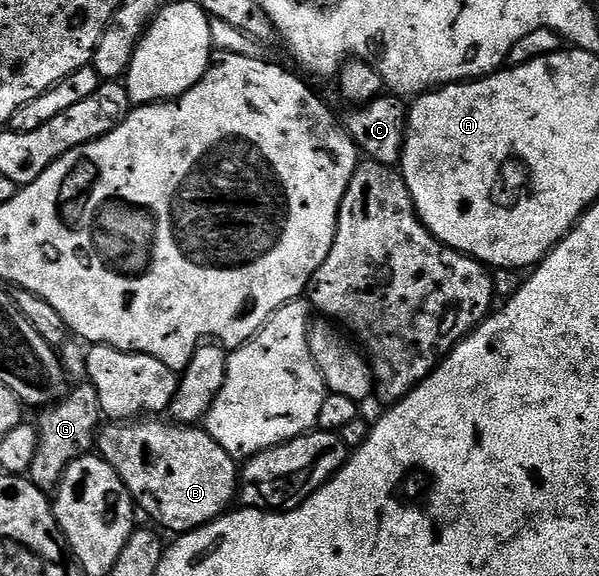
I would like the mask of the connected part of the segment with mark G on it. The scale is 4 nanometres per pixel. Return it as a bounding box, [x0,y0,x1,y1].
[26,383,102,494]

